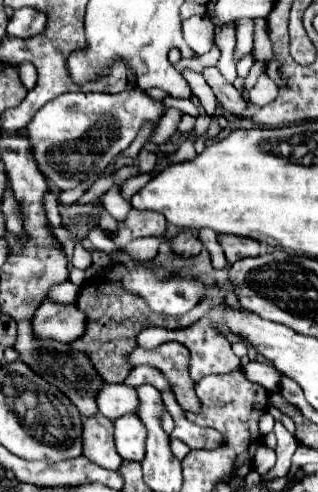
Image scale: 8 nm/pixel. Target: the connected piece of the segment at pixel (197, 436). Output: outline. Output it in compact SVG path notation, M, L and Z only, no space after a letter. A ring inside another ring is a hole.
M163 392L163 400L167 400L167 412L175 420L175 430L171 432L171 438L185 442L189 448L205 448L205 450L213 450L223 444L223 436L217 430L195 426L185 418L185 412L177 404L173 392Z

